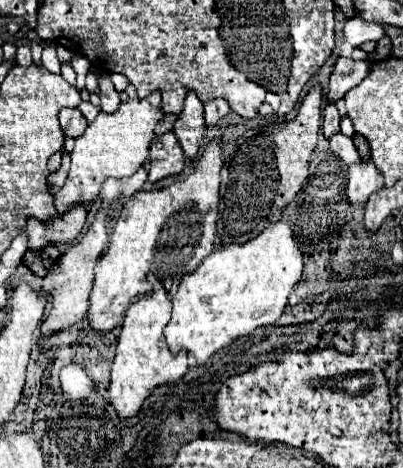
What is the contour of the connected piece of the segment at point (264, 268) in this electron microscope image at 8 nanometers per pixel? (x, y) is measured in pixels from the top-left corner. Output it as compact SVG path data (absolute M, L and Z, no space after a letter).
M286 220L270 222L256 238L244 244L222 244L210 256L206 256L194 272L182 276L178 290L172 298L172 318L164 328L164 336L172 352L186 348L194 354L196 364L206 364L208 358L220 348L228 346L238 336L250 336L256 328L274 324L284 306L288 304L288 296L294 284L300 280L304 268L304 254L294 240L294 232Z

